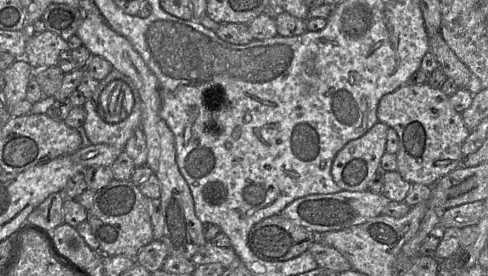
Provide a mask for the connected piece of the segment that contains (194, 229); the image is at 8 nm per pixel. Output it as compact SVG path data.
M85 16L76 34L92 55L103 57L114 70L129 77L134 83L141 99L141 129L147 146L146 166L157 176L161 185L159 199L164 218L164 234L161 241L166 244L168 255L192 260L192 257L207 240L203 234L203 223L195 214L190 188L176 163L174 135L161 116L162 99L157 78L132 44L125 37L116 33L102 16Z

